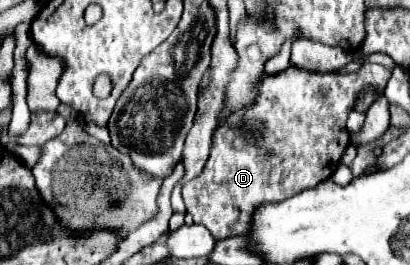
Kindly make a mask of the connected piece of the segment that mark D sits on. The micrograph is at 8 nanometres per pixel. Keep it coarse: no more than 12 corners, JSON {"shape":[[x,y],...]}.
{"shape":[[289,66],[213,134],[183,186],[193,222],[241,236],[259,202],[329,178],[345,122],[391,68]]}

